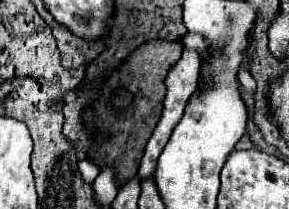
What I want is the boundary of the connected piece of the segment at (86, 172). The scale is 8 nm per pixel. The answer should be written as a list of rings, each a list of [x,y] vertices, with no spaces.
[[[84,159],[84,161],[78,163],[78,171],[80,171],[84,183],[94,183],[94,179],[96,179],[98,173],[100,173],[98,167],[96,167],[92,161],[88,161],[88,159]]]

